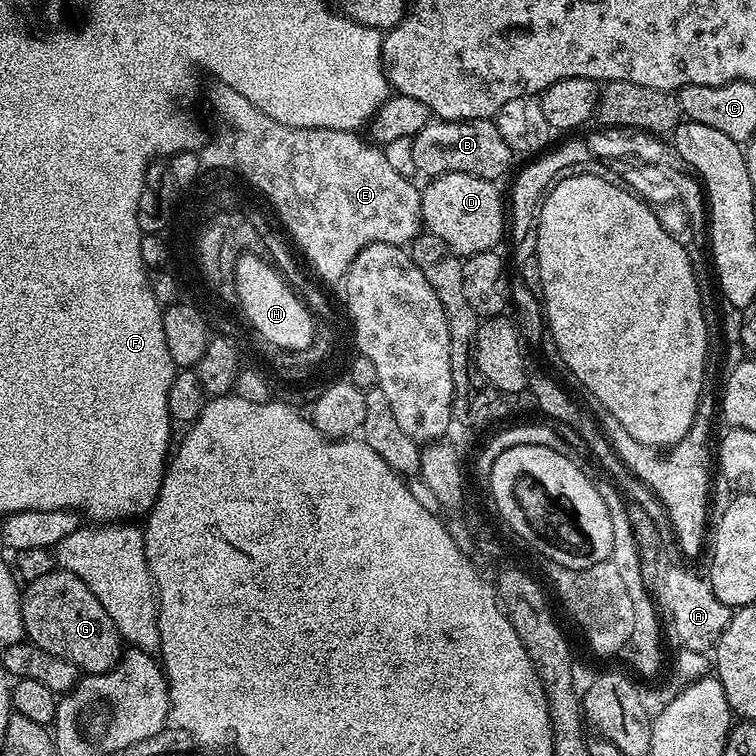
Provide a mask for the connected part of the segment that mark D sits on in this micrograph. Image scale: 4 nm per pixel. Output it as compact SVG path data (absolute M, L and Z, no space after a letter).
M447 172L441 176L431 177L423 185L420 193L420 219L427 231L433 232L450 250L454 250L457 256L467 258L479 252L490 252L497 247L503 236L506 236L506 200L500 197L497 185L486 178L478 178L474 174L462 174L461 172Z

